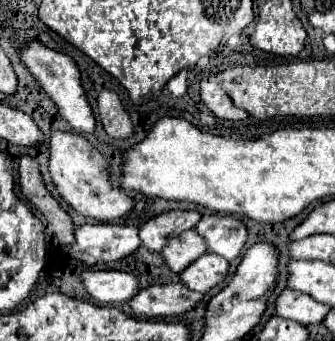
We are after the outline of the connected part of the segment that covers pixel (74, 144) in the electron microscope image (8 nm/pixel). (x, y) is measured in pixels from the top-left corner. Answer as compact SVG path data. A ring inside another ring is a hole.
M52 130L48 140L48 154L50 178L62 200L78 214L96 218L100 222L108 222L124 216L132 208L134 200L108 180L104 156L96 148L92 148L92 144L80 134Z

